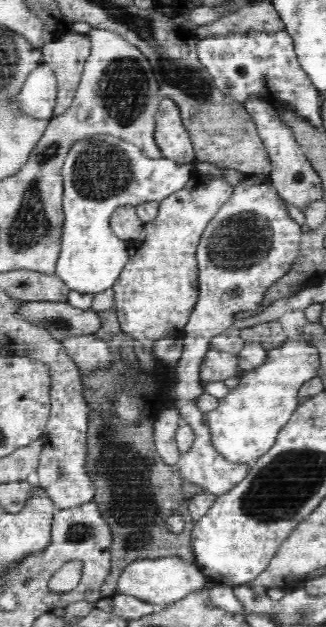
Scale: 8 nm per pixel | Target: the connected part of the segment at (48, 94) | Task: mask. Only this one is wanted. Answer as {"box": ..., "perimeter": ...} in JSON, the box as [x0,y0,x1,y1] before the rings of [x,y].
{"box":[16,62,57,119],"perimeter":[[[43,62],[37,69],[30,72],[29,77],[26,77],[25,83],[21,88],[21,92],[16,96],[16,105],[20,107],[21,114],[28,114],[32,118],[51,119],[54,107],[57,104],[57,78],[55,73]]]}

